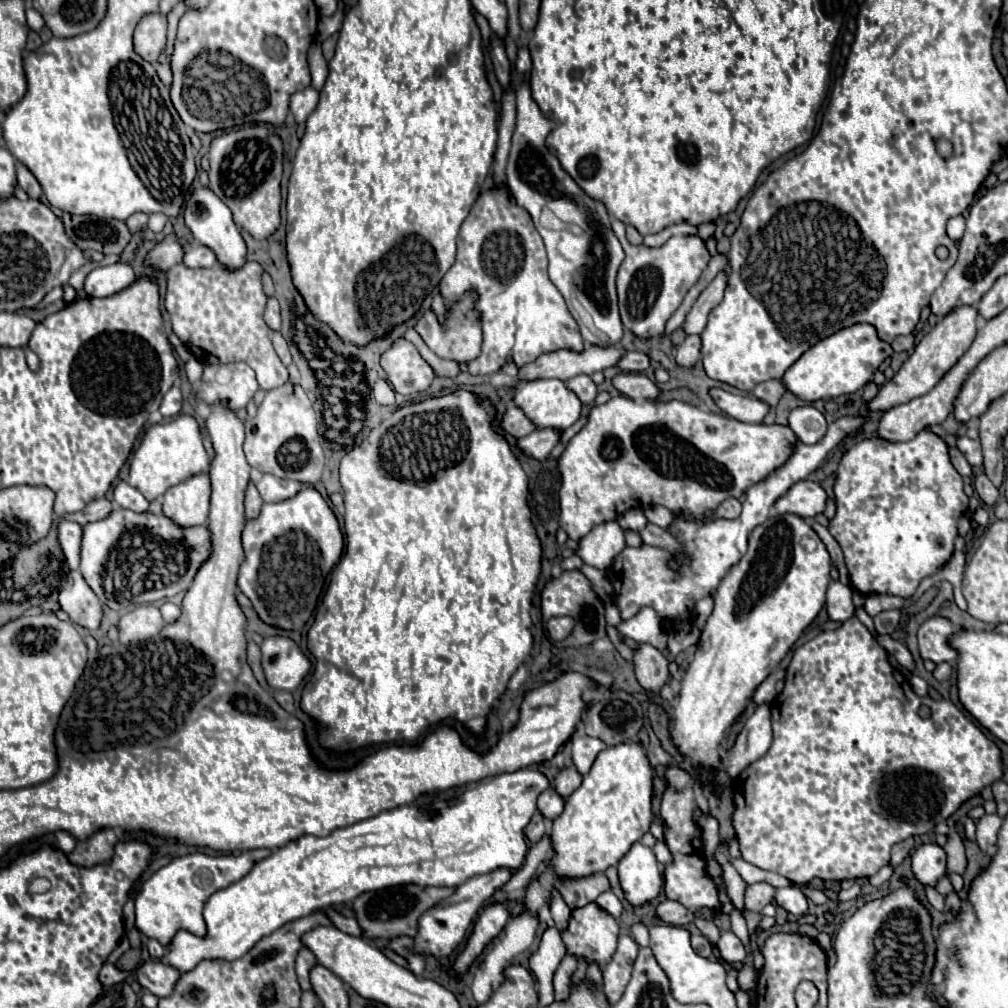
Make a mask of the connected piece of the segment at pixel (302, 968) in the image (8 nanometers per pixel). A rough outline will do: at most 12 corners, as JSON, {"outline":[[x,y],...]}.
{"outline":[[308,948],[296,956],[296,974],[302,990],[308,990],[308,964],[316,958]]}

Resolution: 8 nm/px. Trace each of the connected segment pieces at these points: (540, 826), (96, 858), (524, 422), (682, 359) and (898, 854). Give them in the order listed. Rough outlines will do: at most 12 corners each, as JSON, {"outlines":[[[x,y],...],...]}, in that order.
{"outlines":[[[532,816],[524,834],[532,844],[546,832],[544,816]],[[114,830],[96,832],[76,844],[68,860],[82,868],[108,864],[116,842]],[[508,402],[500,428],[514,438],[536,430],[532,422]],[[688,336],[676,350],[676,364],[692,368],[700,358],[700,336]],[[912,838],[892,846],[890,866],[896,868],[914,848]]]}

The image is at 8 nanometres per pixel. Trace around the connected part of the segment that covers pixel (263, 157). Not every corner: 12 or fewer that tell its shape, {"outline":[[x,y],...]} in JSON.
{"outline":[[266,126],[216,136],[210,188],[238,228],[280,226],[282,140]]}

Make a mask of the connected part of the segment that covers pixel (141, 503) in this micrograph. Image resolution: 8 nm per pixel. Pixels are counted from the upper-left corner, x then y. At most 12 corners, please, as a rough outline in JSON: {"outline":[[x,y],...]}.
{"outline":[[128,482],[114,488],[114,504],[146,512],[148,500]]}

